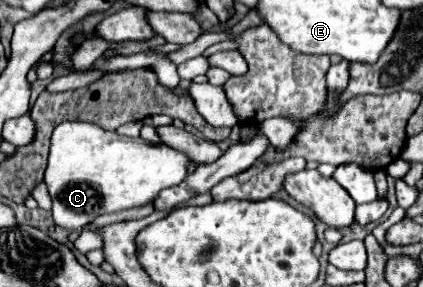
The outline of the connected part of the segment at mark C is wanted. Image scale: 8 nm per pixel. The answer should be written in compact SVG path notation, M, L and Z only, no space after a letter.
M64 121L54 129L50 159L44 175L44 183L48 185L48 193L52 199L54 223L74 231L92 223L98 215L146 205L154 201L162 189L180 185L186 179L188 163L192 161L184 153L178 153L168 145L152 145L146 143L142 137L122 137L116 131L106 131L86 121Z

